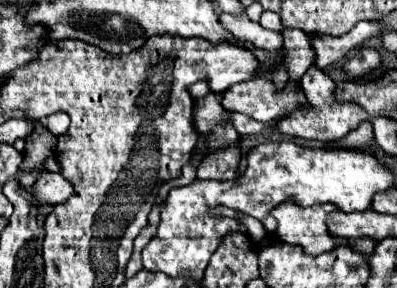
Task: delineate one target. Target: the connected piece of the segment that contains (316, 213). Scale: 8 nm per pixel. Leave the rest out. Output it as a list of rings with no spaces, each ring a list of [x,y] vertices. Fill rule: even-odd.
[[[285,201],[275,207],[273,217],[277,219],[277,235],[279,239],[303,247],[309,255],[319,255],[335,248],[339,243],[347,243],[347,239],[333,239],[327,233],[325,217],[333,211],[339,211],[335,205],[311,205],[297,207],[293,201]]]

